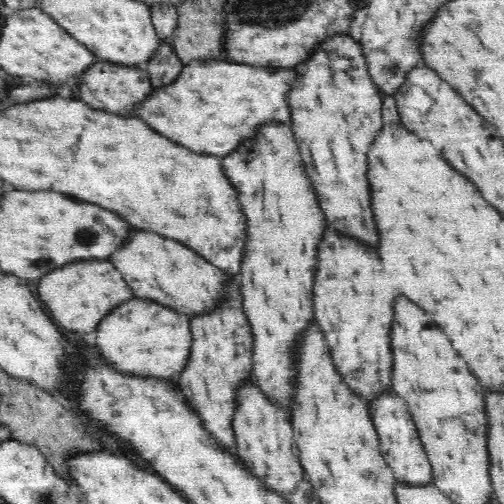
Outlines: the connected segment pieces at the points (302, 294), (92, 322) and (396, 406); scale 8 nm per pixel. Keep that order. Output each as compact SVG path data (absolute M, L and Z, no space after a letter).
M266 128L262 136L252 140L236 152L224 158L224 168L232 178L232 184L240 190L242 206L250 222L250 250L244 258L244 280L242 280L242 302L248 316L252 338L254 338L254 382L256 388L266 396L284 416L292 419L295 414L296 398L300 388L300 348L306 332L316 324L314 312L314 282L318 272L318 254L328 228L324 212L318 204L310 178L306 176L304 162L300 158L298 142L292 128Z
M92 262L92 264L70 264L68 268L60 268L40 282L40 298L50 308L52 316L70 332L80 336L96 332L96 326L116 308L130 302L134 298L132 288L122 278L122 274L114 268L112 262Z
M382 395L372 404L369 412L380 439L382 456L387 466L393 470L397 482L412 488L426 488L433 484L431 462L411 412L407 410L407 402L400 396Z

